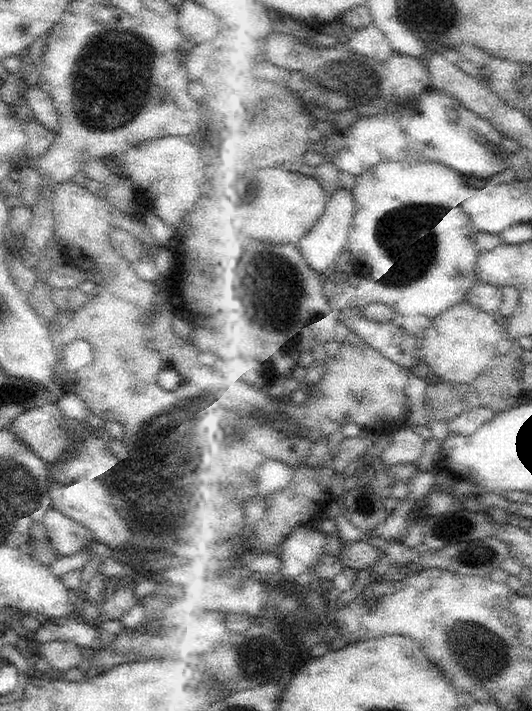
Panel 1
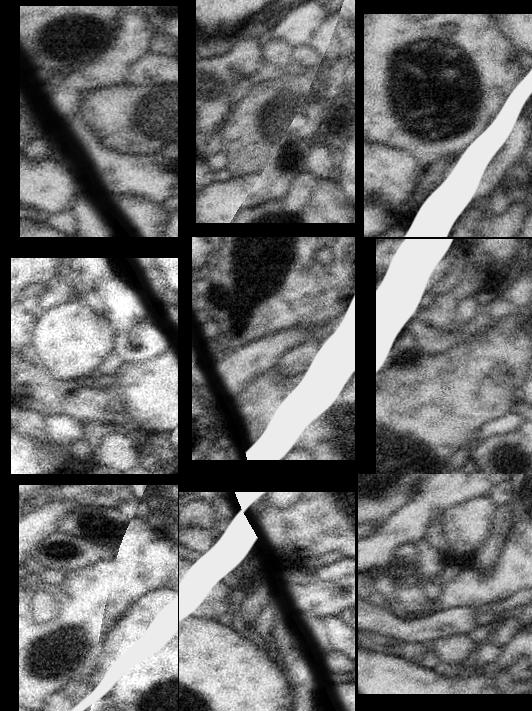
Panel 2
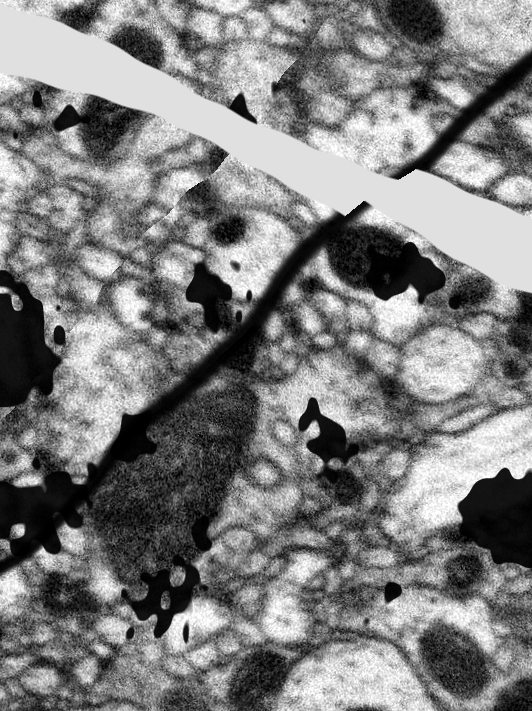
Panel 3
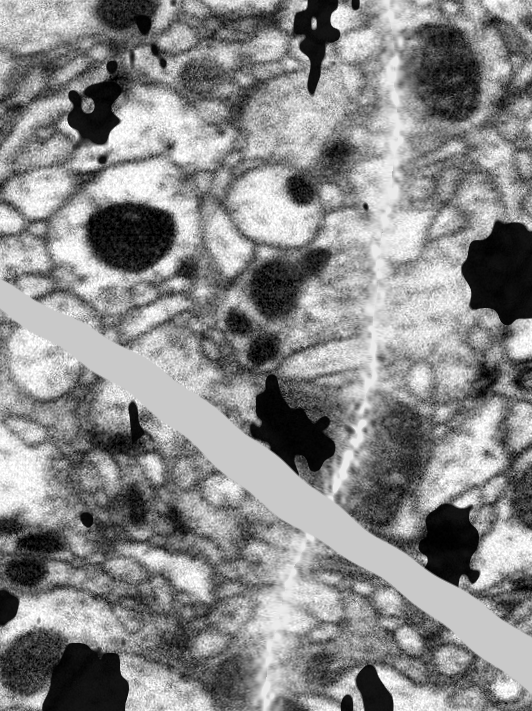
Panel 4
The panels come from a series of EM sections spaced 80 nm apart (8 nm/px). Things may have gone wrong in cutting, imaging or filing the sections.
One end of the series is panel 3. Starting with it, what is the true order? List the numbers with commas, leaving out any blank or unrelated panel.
3, 4, 1, 2

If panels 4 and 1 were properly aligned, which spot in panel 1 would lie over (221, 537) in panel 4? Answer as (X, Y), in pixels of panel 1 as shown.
(282, 522)

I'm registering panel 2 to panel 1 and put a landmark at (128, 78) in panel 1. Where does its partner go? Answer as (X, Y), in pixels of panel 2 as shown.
(414, 86)

